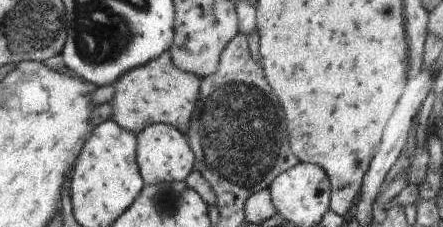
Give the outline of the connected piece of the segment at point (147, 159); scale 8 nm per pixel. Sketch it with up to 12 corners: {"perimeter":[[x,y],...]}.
{"perimeter":[[175,126],[137,134],[147,184],[185,181],[195,154]]}

